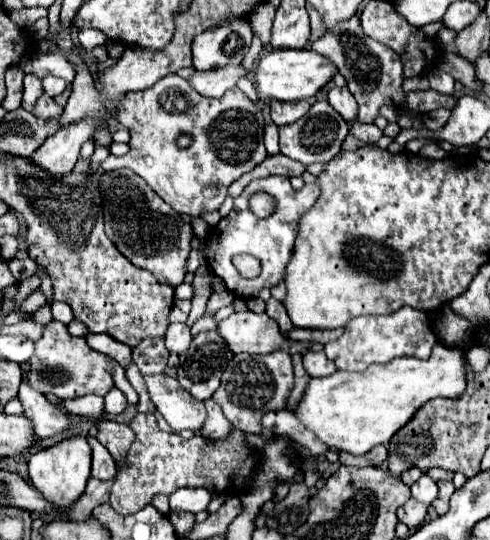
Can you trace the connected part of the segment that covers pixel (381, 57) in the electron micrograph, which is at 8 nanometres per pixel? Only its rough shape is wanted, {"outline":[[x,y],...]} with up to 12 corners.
{"outline":[[359,17],[313,43],[373,123],[381,105],[453,109],[433,89],[405,93],[401,57],[363,35]]}

